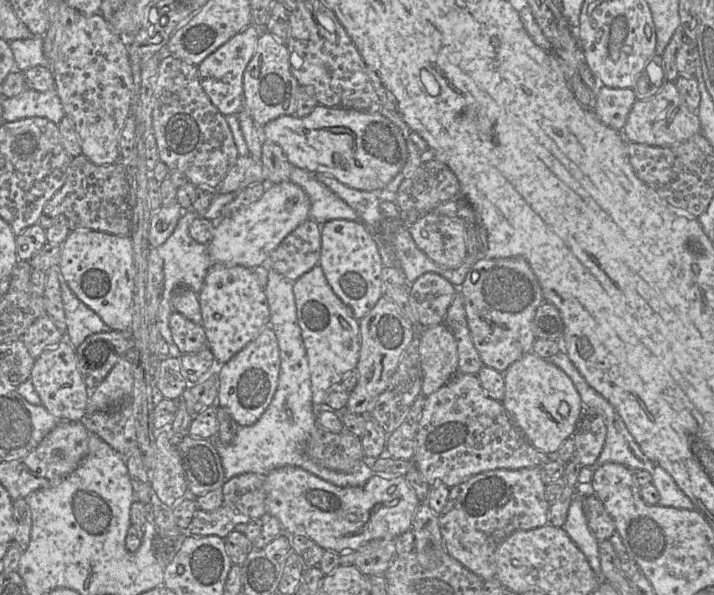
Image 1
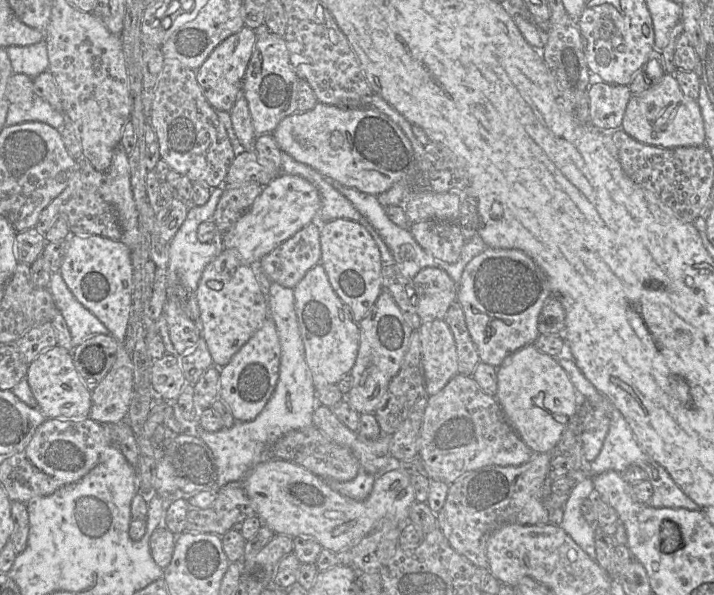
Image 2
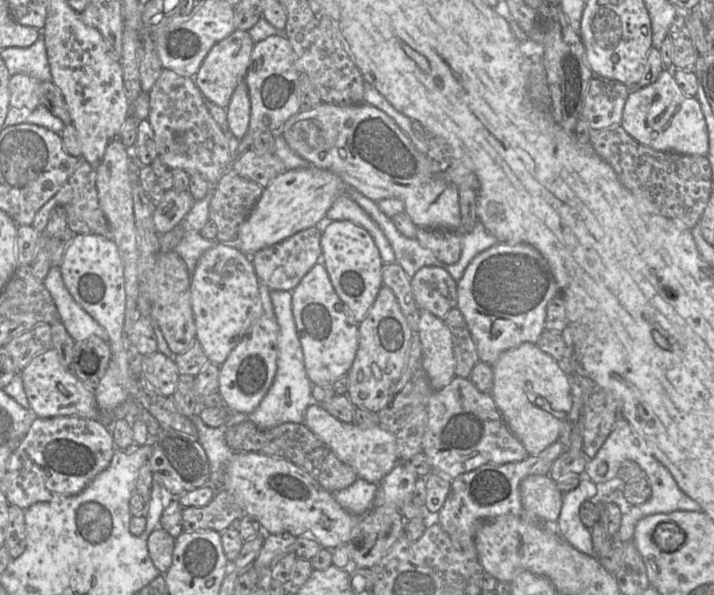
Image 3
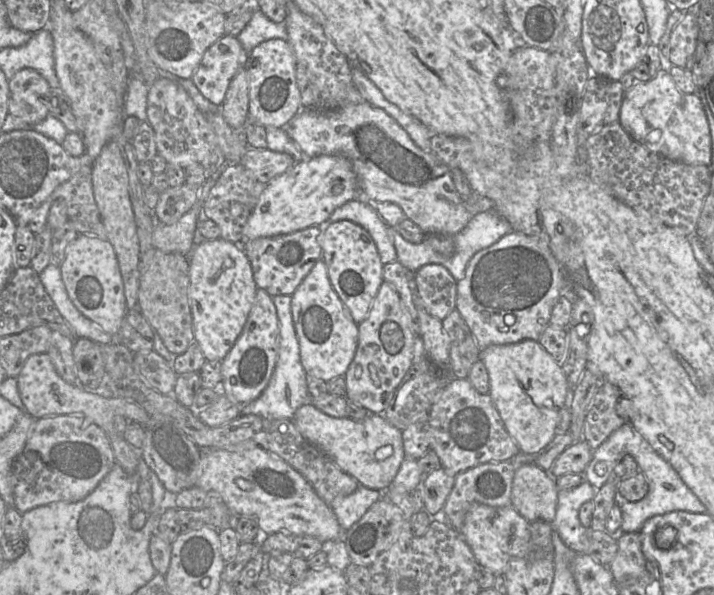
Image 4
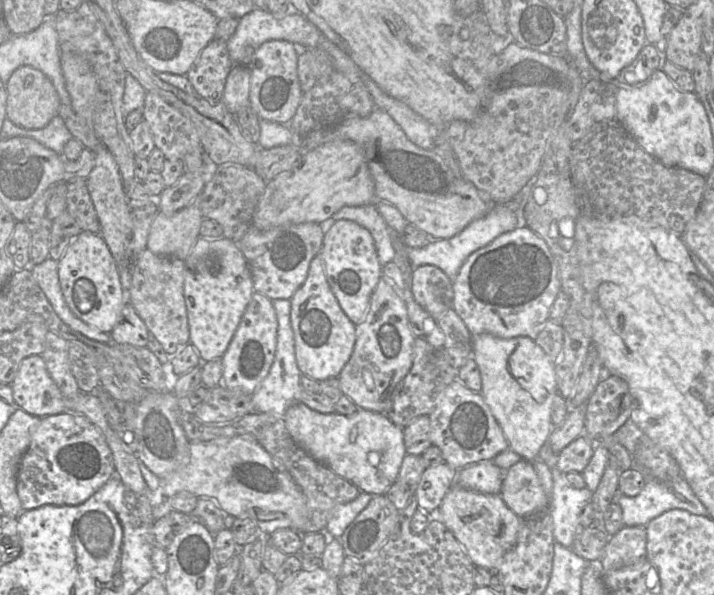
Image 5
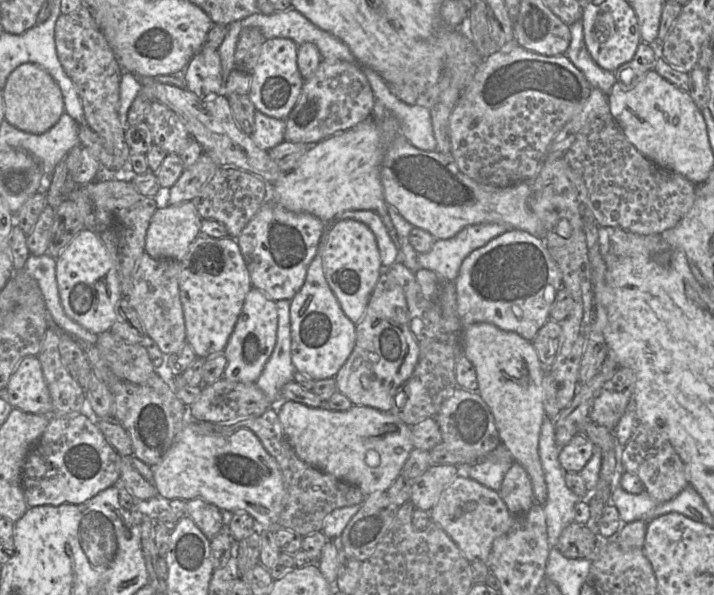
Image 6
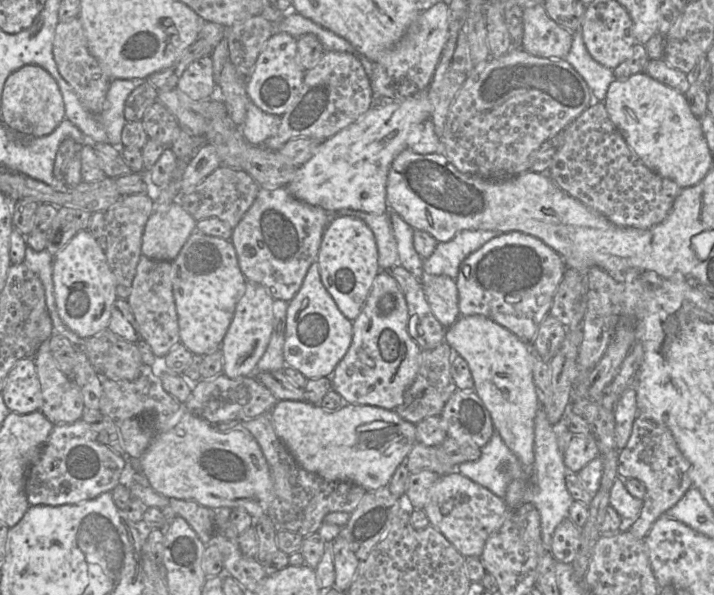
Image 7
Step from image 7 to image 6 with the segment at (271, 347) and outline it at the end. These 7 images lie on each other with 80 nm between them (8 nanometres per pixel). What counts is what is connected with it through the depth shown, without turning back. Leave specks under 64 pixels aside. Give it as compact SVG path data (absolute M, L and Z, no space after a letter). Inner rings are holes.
M275 301L278 315L277 337L273 352L255 382L269 400L271 407L281 401L282 387L294 381L296 371L291 359L290 301Z

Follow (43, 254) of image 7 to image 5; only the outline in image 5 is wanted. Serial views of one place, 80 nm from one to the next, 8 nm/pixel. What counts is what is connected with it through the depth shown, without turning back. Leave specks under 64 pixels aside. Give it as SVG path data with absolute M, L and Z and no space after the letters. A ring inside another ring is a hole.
M48 257L42 263L30 265L34 279L41 287L58 316L73 330L102 343L113 343L110 333L105 333L78 318L69 308L62 292L58 261Z

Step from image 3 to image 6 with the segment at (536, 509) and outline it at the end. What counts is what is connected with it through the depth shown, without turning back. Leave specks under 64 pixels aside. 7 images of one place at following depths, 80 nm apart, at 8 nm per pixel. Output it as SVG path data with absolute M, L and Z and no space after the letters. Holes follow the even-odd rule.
M518 462L505 474L499 493L514 516L527 512L536 502L531 479Z

